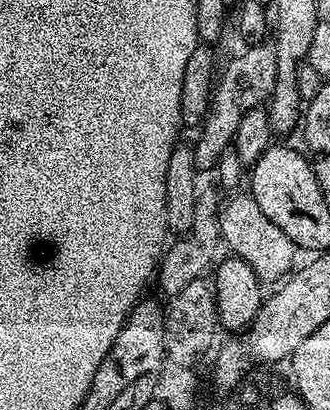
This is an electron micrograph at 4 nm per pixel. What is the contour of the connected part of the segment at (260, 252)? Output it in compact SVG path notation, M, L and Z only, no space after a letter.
M238 191L229 199L230 202L223 204L218 211L219 231L221 233L221 244L229 250L233 256L244 259L252 271L256 271L259 281L263 283L278 283L283 280L295 268L294 253L296 246L264 211L260 211L260 203L250 196L249 192Z

